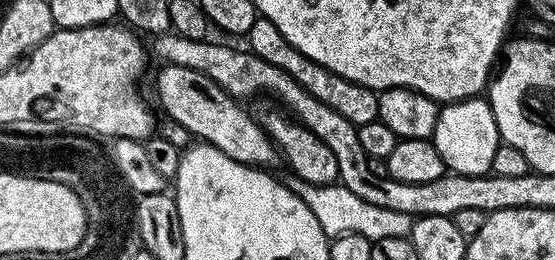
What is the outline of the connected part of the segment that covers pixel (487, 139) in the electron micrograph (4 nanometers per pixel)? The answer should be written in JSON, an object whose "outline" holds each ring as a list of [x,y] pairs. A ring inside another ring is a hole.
{"outline":[[[483,98],[444,103],[439,109],[433,139],[444,165],[460,176],[488,175],[493,166],[493,154],[497,154],[501,143],[493,110],[490,103]]]}

